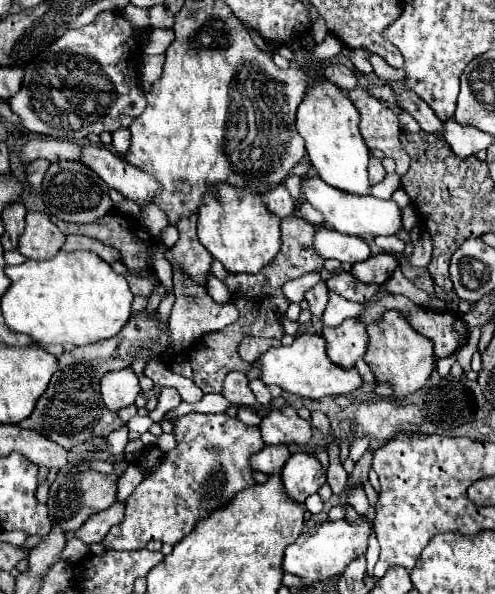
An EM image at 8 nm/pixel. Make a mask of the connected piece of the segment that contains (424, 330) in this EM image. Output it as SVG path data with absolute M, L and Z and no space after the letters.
M384 294L384 296L380 296L376 302L372 302L372 304L364 310L364 314L360 316L360 320L364 320L366 324L368 324L368 322L374 322L374 320L380 320L380 316L382 316L386 310L390 310L390 308L400 310L402 314L406 314L408 320L410 320L410 324L412 324L412 328L434 342L434 350L436 350L436 356L438 356L438 358L446 358L446 356L454 354L460 346L466 344L468 330L466 330L466 326L464 326L464 322L460 320L458 314L452 314L452 312L432 312L432 310L420 308L420 306L416 306L414 302L410 302L406 296L400 296L400 294Z

